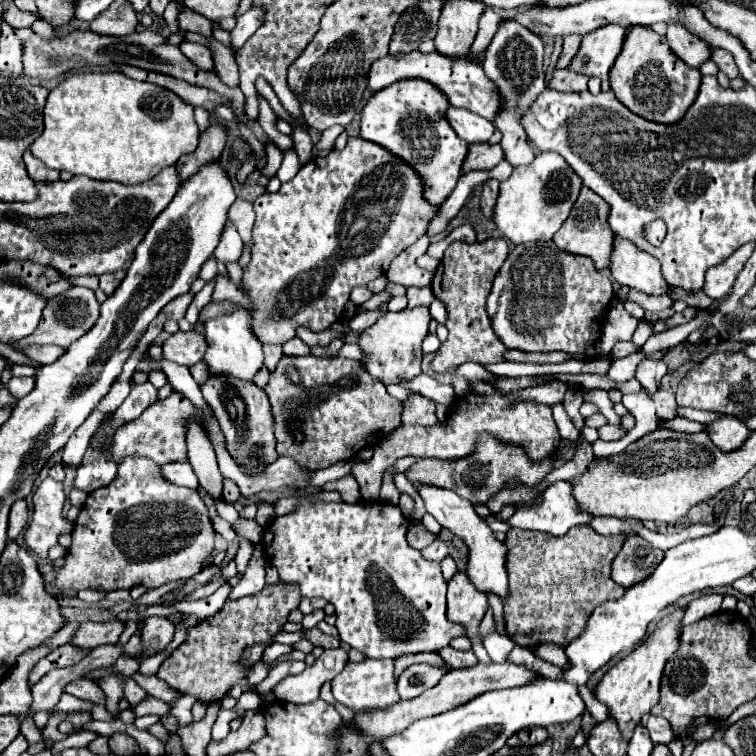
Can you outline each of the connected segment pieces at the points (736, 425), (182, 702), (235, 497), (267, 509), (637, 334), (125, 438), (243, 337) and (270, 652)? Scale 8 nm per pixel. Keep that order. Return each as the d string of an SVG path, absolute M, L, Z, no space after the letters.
M719 418L707 424L705 432L713 440L713 444L717 444L717 448L721 448L723 452L737 450L751 434L751 430L739 418Z
M183 695L181 698L168 703L170 714L179 720L181 726L186 726L194 722L191 709L195 703L195 698L189 695Z
M223 478L223 500L229 502L229 504L233 504L235 508L241 508L239 498L241 498L241 494L239 494L237 484L231 482L231 480L227 480L227 478Z
M266 502L258 503L257 506L258 510L255 520L259 525L267 527L275 517L274 507Z
M643 319L641 322L639 322L632 336L632 341L637 344L637 346L643 346L652 334L652 324Z
M173 392L167 400L163 402L155 402L151 404L137 420L121 426L113 438L113 446L111 446L111 456L113 460L119 464L125 456L147 456L151 460L155 460L157 464L165 464L165 462L175 462L175 460L183 460L187 458L187 442L185 442L185 420L197 416L199 422L203 422L203 414L201 410L197 410L183 394Z
M237 308L233 314L223 314L219 318L209 320L205 324L205 340L207 340L207 352L203 356L203 362L207 364L211 376L235 376L239 380L253 382L253 376L263 366L263 350L259 340L251 332L247 310Z
M273 644L273 646L269 646L269 648L263 652L263 662L265 662L269 668L275 668L275 666L277 666L277 660L292 650L293 648L290 645Z

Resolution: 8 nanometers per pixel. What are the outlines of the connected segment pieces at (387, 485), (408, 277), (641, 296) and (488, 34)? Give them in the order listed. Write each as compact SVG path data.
M387 470L385 478L383 478L383 486L381 486L381 502L391 504L391 506L399 502L399 490L393 482L393 474L395 474L393 470Z
M421 236L421 240L417 240L417 244L411 244L409 248L405 248L405 252L401 252L393 264L389 266L387 278L393 284L403 284L403 286L429 286L433 274L419 268L415 264L415 260L425 254L429 246L429 236Z
M630 289L627 300L639 304L644 310L650 312L659 312L671 307L673 304L668 294L660 296L647 295L635 289Z
M485 8L485 14L479 22L479 32L477 32L477 38L473 42L473 48L471 48L471 54L473 56L479 56L491 42L491 38L495 36L497 32L497 24L501 22L501 18L491 10L491 8Z

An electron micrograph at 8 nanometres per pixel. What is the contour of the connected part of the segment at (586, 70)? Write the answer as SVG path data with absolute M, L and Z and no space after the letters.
M611 24L611 26L597 28L595 32L585 34L581 48L579 48L577 56L573 58L569 70L607 80L609 70L615 64L621 48L623 48L625 32L627 32L627 28Z

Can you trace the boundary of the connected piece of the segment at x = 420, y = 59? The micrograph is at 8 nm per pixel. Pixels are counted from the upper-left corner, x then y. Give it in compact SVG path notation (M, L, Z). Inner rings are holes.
M409 52L409 54L385 56L385 58L377 60L377 64L371 66L367 86L377 92L381 88L391 86L393 82L409 80L409 78L421 78L421 80L431 82L435 88L439 88L447 96L451 106L467 108L467 110L491 120L491 122L497 118L497 112L501 110L501 94L497 92L497 86L493 84L493 80L489 80L485 76L485 72L479 64L469 62L465 58L449 58L449 56L443 56L439 52L431 52L431 54Z

